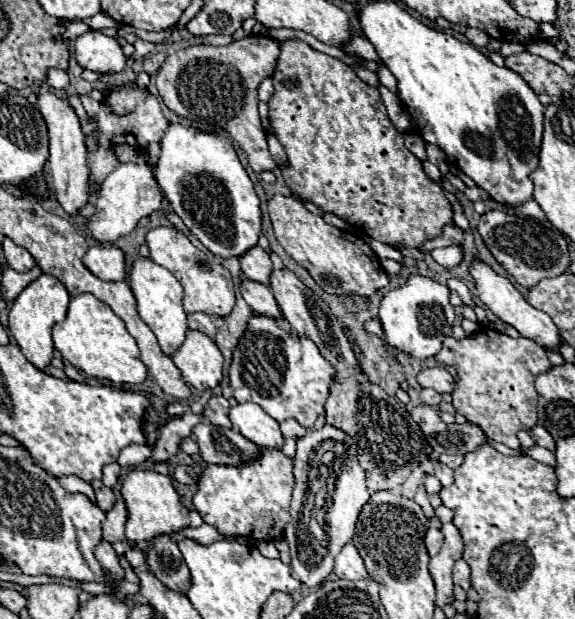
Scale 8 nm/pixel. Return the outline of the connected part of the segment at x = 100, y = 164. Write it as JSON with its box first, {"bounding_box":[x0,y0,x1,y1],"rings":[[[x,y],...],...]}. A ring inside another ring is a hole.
{"bounding_box":[83,89,169,181],"rings":[[[123,89],[119,93],[109,93],[105,101],[101,101],[101,113],[97,117],[97,123],[89,119],[87,125],[83,125],[85,137],[91,135],[91,131],[97,127],[99,129],[99,149],[95,153],[89,153],[89,169],[91,169],[91,179],[89,181],[103,181],[115,167],[119,167],[117,157],[111,153],[113,145],[127,143],[131,147],[143,149],[151,141],[161,141],[169,121],[161,113],[161,105],[155,95],[151,95],[145,89]]]}

